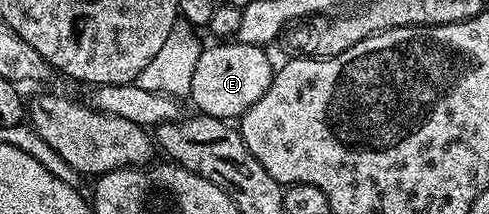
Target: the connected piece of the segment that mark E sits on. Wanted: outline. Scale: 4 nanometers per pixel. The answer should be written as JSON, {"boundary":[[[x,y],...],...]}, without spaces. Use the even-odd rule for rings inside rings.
{"boundary":[[[210,43],[203,48],[200,59],[196,59],[196,72],[192,74],[192,87],[188,94],[189,100],[194,100],[194,105],[199,114],[208,117],[221,117],[223,119],[238,119],[243,113],[256,103],[268,91],[270,80],[274,78],[276,69],[270,66],[270,57],[267,50],[261,45],[243,45],[241,43]]]}

